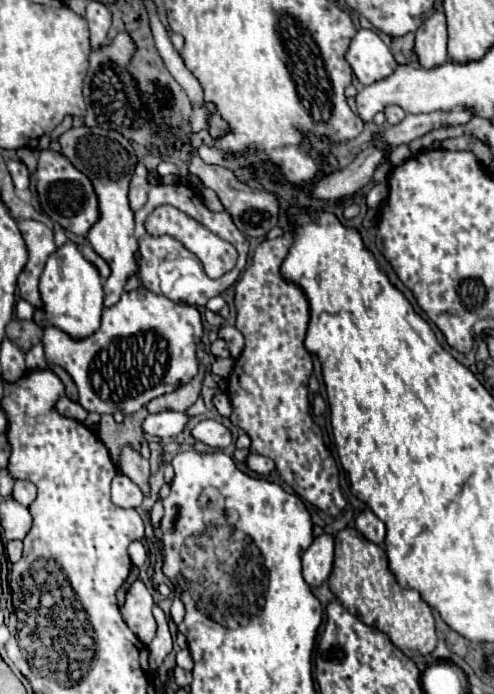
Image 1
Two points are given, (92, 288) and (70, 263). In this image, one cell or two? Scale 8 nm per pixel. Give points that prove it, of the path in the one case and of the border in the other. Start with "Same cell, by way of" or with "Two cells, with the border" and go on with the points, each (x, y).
Same cell, by way of (86, 269)

